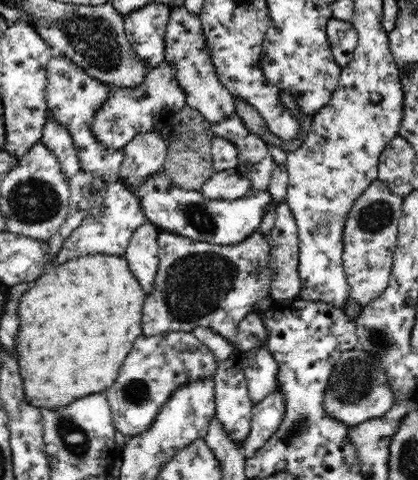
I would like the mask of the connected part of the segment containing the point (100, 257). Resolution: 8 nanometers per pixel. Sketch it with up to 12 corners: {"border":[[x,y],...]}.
{"border":[[126,257],[52,266],[18,302],[41,409],[102,393],[142,335]]}

